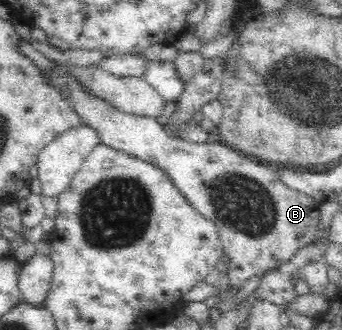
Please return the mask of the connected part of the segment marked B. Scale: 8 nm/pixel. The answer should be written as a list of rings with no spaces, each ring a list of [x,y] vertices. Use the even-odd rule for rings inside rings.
[[[61,66],[56,69],[56,73],[46,73],[46,76],[48,76],[51,85],[54,85],[66,98],[70,99],[70,104],[78,110],[83,123],[90,124],[98,130],[100,141],[162,170],[174,187],[190,202],[190,205],[216,226],[223,245],[223,253],[229,257],[228,284],[235,294],[240,289],[244,289],[248,279],[260,277],[268,271],[274,271],[282,263],[290,261],[300,249],[304,249],[316,241],[318,231],[320,231],[320,223],[322,223],[320,201],[290,188],[282,180],[278,167],[266,167],[266,165],[260,165],[252,159],[246,159],[244,154],[220,143],[216,138],[212,138],[206,143],[192,143],[184,141],[172,133],[168,135],[154,116],[127,114],[113,109],[101,99],[86,94]]]

